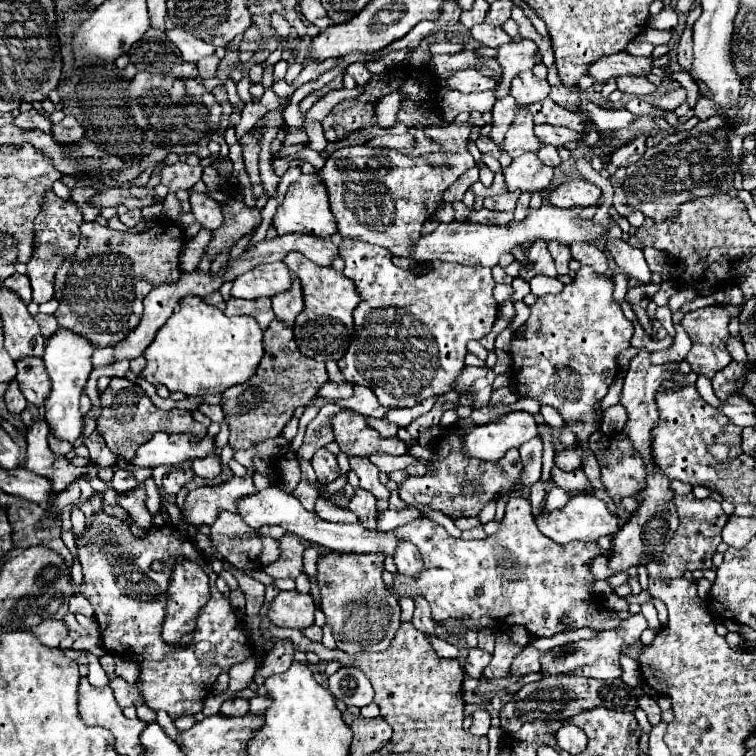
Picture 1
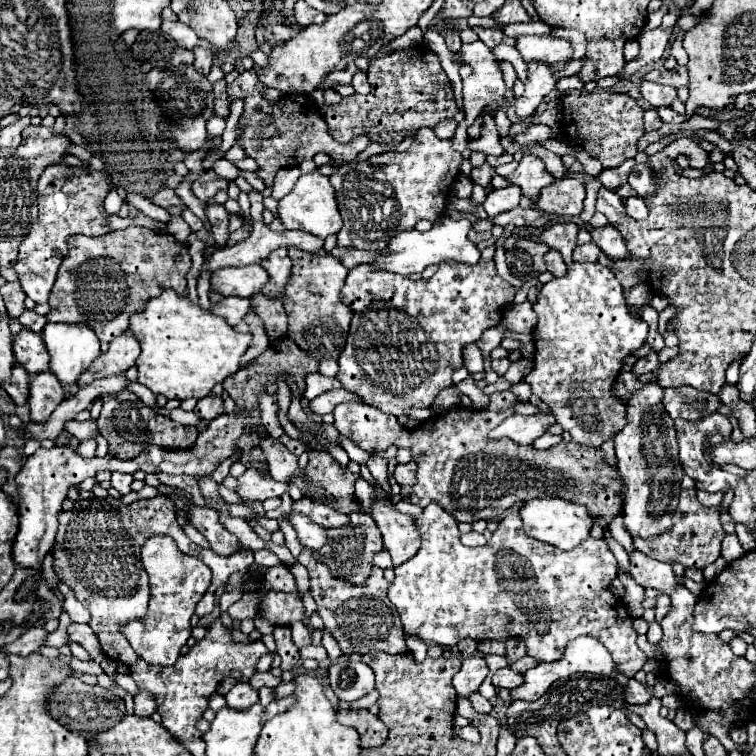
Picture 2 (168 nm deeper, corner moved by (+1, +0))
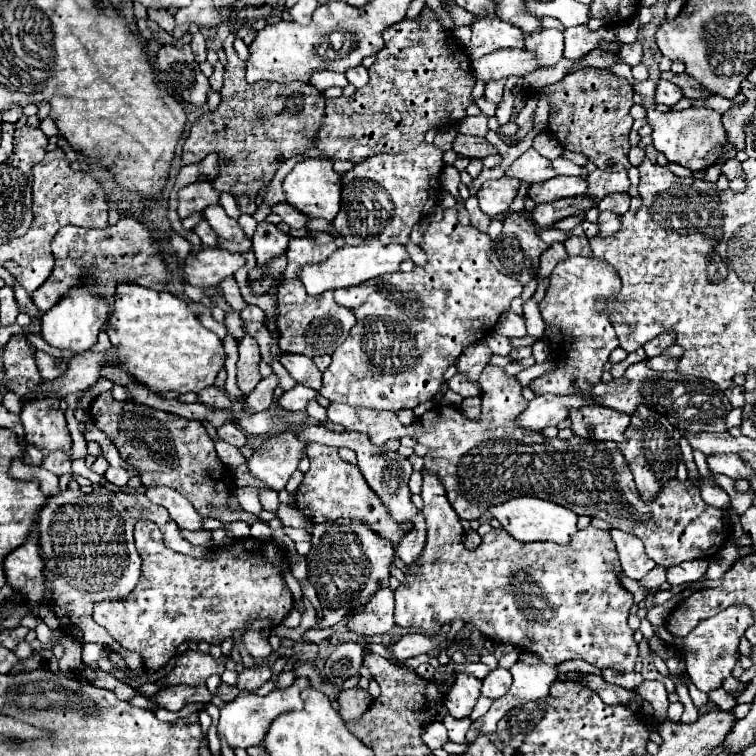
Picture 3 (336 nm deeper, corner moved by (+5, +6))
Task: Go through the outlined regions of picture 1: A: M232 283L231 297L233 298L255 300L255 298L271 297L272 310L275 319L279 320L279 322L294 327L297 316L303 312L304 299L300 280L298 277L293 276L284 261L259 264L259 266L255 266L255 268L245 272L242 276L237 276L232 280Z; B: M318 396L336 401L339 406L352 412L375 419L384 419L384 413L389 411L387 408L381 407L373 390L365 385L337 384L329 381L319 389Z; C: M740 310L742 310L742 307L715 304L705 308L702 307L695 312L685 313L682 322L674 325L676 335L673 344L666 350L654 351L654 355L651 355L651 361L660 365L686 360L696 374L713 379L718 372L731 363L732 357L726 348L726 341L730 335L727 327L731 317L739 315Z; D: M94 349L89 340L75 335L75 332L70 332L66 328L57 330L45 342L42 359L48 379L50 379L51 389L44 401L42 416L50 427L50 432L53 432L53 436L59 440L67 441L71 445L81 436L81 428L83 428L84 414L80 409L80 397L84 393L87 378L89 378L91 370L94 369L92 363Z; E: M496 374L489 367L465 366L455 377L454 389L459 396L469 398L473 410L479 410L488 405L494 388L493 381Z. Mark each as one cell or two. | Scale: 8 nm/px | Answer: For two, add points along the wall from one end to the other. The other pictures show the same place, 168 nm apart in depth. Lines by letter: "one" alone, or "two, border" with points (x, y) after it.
A: two, border (293, 276), (293, 283), (288, 290), (271, 297)
B: two, border (354, 385), (353, 392), (349, 398), (336, 401)
C: two, border (679, 323), (683, 326), (691, 342), (691, 347), (684, 357), (685, 359)
D: one
E: one

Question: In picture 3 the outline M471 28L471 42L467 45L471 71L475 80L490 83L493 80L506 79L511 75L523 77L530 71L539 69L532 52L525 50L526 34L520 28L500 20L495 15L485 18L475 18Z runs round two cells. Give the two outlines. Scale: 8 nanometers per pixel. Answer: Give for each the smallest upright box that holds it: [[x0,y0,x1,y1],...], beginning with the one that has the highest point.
[[467,15,526,61],[471,48,539,83]]

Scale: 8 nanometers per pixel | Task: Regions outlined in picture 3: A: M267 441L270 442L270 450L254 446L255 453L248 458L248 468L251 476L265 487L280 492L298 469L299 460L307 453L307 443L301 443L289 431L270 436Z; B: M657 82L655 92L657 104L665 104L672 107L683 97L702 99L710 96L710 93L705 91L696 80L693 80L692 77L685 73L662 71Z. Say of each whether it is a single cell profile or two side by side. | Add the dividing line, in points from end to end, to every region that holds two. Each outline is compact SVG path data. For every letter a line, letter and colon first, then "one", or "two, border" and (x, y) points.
A: one
B: two, border (660, 79), (668, 79), (673, 82), (681, 90), (683, 96)

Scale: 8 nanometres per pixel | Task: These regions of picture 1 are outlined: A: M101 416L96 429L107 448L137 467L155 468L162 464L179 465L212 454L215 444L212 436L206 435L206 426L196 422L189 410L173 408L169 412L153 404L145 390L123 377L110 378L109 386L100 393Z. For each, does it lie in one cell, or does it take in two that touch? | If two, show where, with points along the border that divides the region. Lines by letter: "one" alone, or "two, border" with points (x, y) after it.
A: two, border (205, 436), (198, 438), (187, 433), (157, 431), (136, 451), (132, 461)

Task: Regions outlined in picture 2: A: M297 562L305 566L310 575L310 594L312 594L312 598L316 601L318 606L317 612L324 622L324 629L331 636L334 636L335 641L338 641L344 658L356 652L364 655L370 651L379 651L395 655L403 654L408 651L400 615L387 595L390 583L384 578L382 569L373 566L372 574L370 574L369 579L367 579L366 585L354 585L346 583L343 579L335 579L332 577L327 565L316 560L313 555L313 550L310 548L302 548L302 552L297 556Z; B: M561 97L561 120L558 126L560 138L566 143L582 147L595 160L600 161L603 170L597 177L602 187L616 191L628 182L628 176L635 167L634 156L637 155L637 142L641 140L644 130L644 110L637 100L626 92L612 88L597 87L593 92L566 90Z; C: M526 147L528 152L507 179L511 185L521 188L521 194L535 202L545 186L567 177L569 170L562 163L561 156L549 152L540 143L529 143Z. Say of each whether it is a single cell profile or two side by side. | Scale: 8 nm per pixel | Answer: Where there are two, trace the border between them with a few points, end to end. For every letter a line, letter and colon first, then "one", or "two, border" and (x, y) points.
A: one
B: two, border (633, 159), (628, 158), (616, 167), (603, 169)
C: two, border (528, 152), (535, 153), (542, 160), (545, 169), (555, 179)

